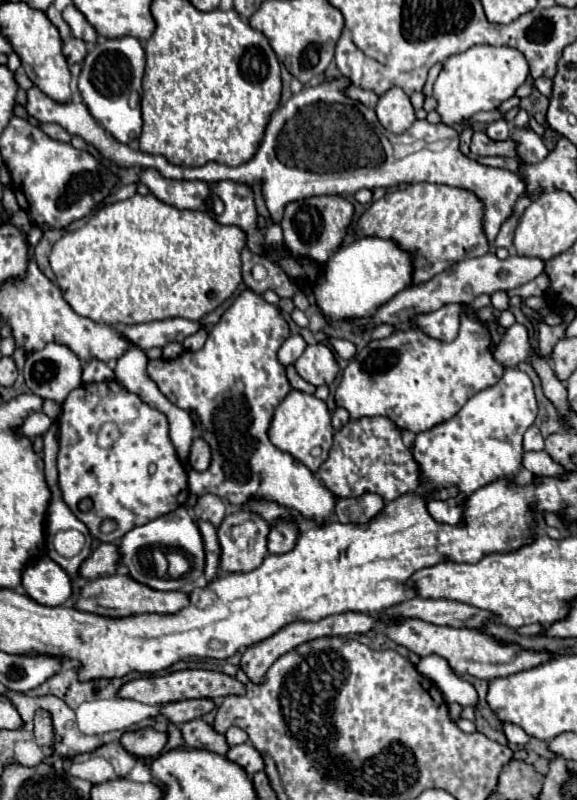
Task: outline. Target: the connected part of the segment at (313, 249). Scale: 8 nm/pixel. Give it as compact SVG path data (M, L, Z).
M311 196L299 202L291 202L285 208L285 216L281 220L285 246L295 256L309 256L317 262L327 262L343 244L343 238L349 232L355 208L343 196Z

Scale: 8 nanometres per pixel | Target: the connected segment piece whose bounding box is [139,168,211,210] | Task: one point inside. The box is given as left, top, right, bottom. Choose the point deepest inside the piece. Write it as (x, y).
(188, 194)

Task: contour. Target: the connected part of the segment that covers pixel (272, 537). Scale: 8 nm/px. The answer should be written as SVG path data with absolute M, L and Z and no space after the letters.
M295 520L277 522L275 526L271 526L267 548L271 554L285 554L285 552L293 550L297 536L299 536L299 526L295 524Z

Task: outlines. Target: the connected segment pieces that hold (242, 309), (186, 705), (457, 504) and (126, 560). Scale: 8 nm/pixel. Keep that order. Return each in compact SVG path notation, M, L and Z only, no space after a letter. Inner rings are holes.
M247 288L233 300L233 304L219 318L219 322L209 330L209 338L201 350L187 350L175 360L151 360L147 364L147 374L175 406L191 412L195 428L201 432L201 438L211 448L211 466L205 472L189 474L191 494L215 494L233 506L241 506L251 500L269 500L295 510L305 520L323 524L335 510L335 496L315 478L315 474L305 464L295 460L291 454L281 452L269 440L273 412L291 392L285 366L277 360L277 350L285 340L285 324L287 322L277 306L265 302L261 294Z
M181 700L181 702L171 702L161 706L161 714L179 726L183 722L209 714L213 708L215 708L213 700Z
M507 368L503 378L481 392L447 422L419 432L415 438L413 456L421 466L421 488L445 488L457 484L461 494L451 500L431 500L429 512L437 522L459 524L463 518L461 502L477 488L505 476L517 476L521 470L523 446L521 438L525 430L535 422L537 402L531 378L519 368Z
M187 506L127 532L121 540L121 564L129 568L129 576L155 590L181 590L197 580L205 570L205 548L197 522L189 514ZM157 558L165 558L165 564L157 564Z

